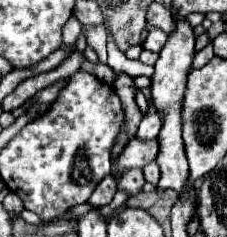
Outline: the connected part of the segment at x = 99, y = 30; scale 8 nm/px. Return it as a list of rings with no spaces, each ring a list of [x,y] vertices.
[[[89,25],[83,27],[87,45],[95,49],[95,53],[99,55],[99,59],[105,63],[107,61],[107,47],[105,47],[105,27],[103,25]]]

